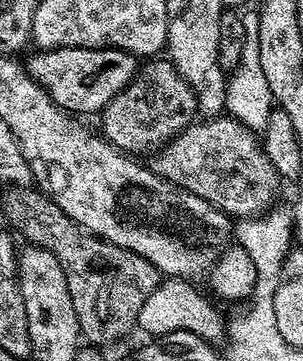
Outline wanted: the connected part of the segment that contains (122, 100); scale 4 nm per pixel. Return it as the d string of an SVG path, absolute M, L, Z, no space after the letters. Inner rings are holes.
M155 56L138 67L133 80L101 112L102 137L116 150L131 156L143 156L146 150L158 151L176 134L190 126L197 114L195 93L190 84L179 75L177 67L166 57Z

